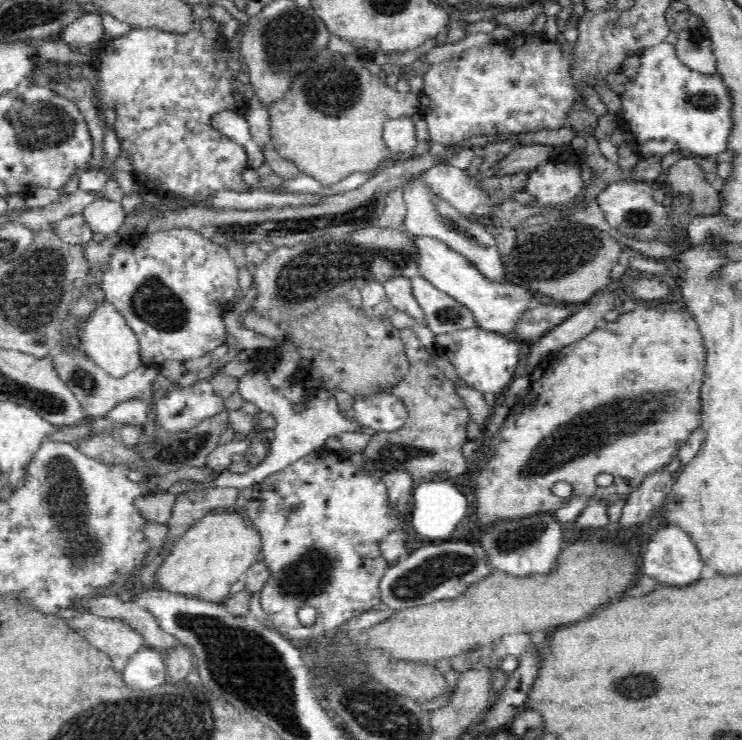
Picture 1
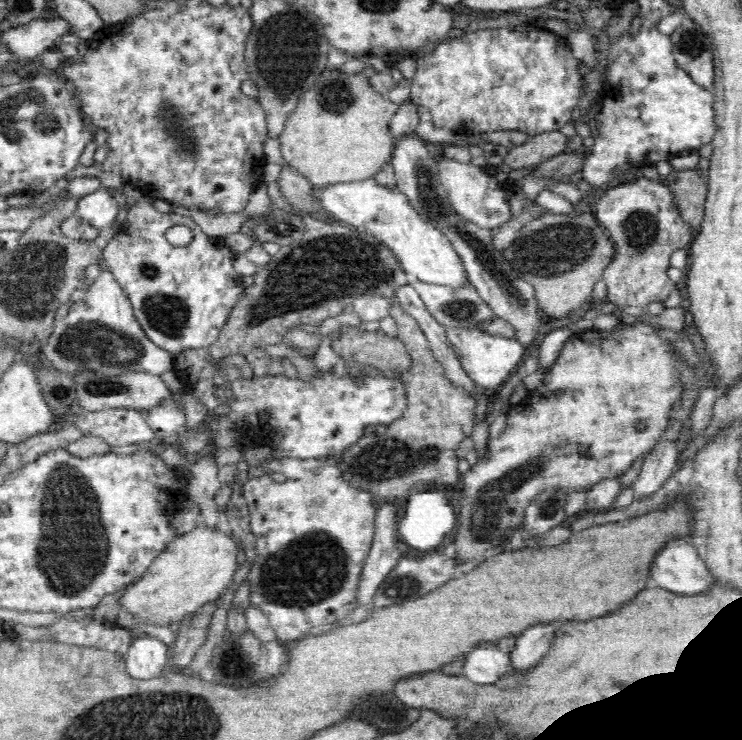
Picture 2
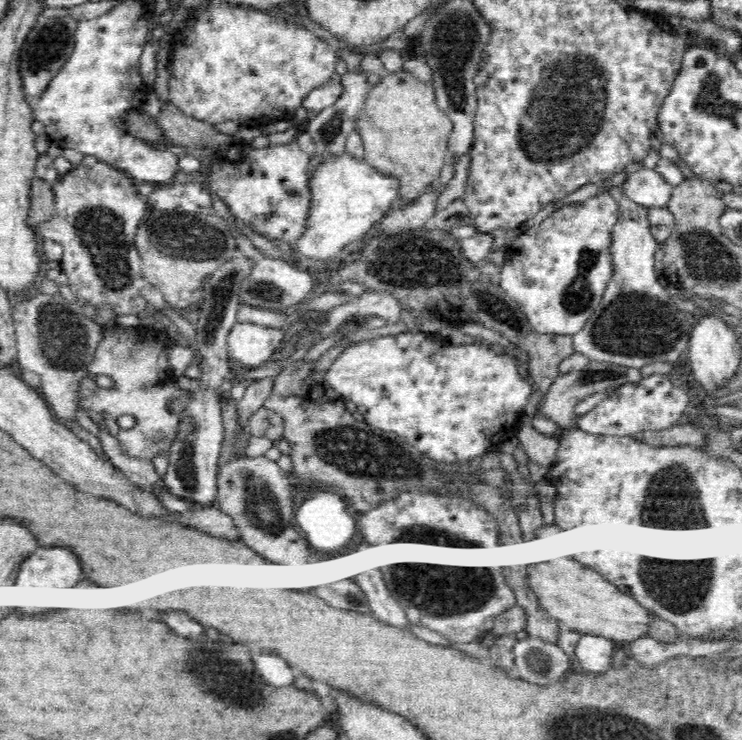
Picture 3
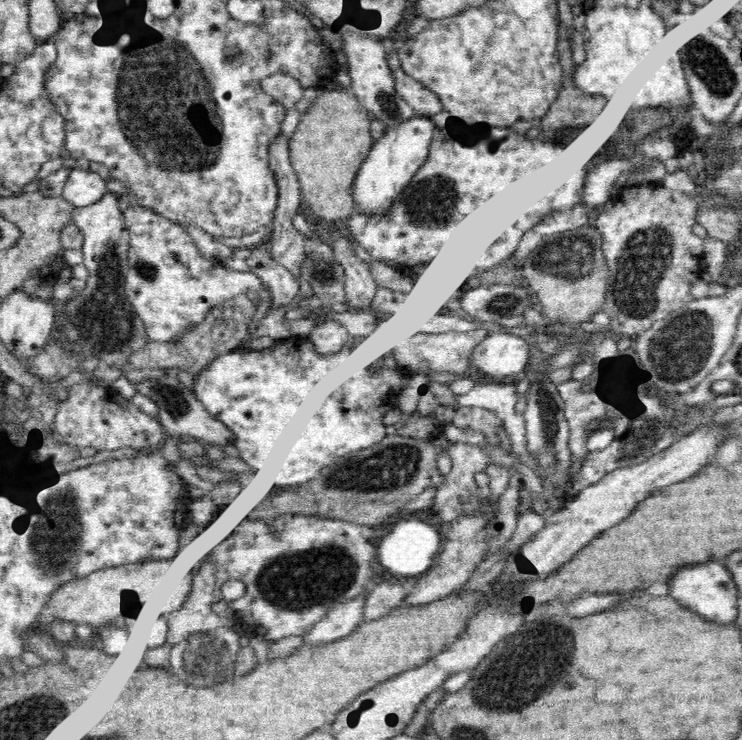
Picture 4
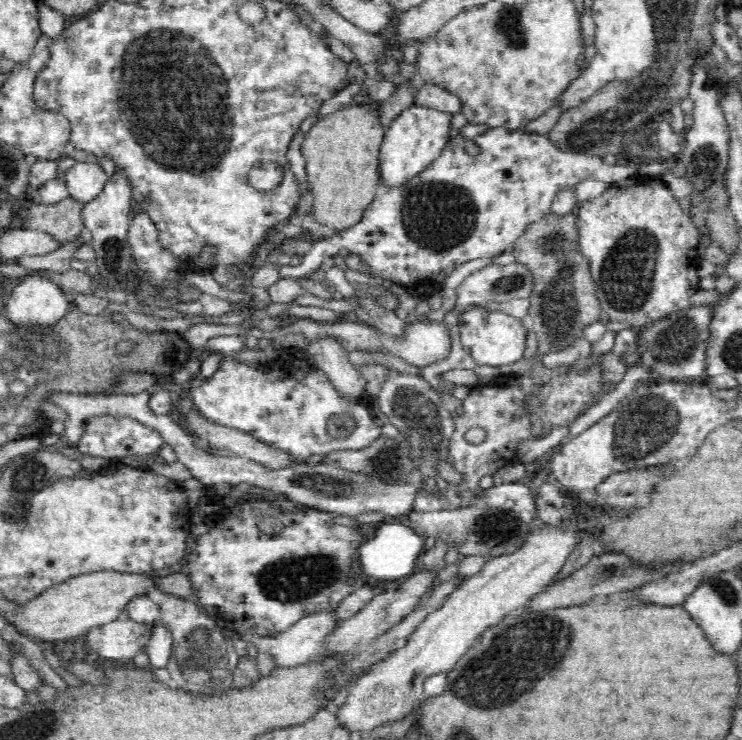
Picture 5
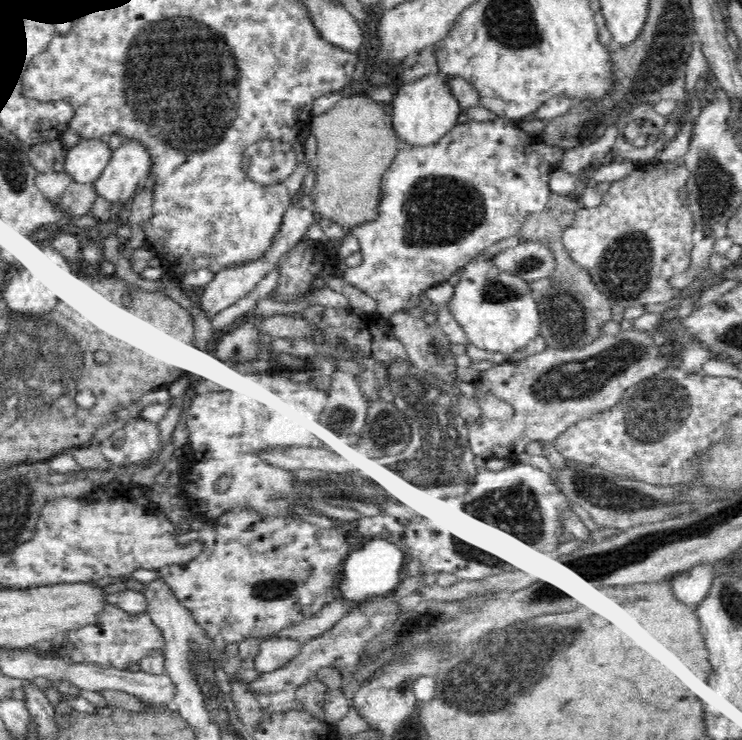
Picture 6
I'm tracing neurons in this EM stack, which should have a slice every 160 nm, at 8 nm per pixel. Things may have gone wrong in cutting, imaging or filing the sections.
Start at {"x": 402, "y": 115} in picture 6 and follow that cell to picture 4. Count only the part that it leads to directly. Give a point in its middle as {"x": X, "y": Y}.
{"x": 392, "y": 163}

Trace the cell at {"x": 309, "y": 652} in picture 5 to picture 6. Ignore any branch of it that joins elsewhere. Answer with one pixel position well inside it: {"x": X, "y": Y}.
{"x": 273, "y": 655}

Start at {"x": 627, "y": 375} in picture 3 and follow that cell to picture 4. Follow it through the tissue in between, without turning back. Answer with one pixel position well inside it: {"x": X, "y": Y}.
{"x": 179, "y": 411}

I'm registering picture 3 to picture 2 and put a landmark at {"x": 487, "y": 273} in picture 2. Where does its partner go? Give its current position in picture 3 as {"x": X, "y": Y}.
{"x": 253, "y": 263}

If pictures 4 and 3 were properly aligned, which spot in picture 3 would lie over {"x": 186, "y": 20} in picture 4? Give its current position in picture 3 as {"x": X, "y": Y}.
{"x": 546, "y": 13}

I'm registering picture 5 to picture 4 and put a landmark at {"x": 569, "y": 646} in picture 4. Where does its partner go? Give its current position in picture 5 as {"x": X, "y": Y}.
{"x": 564, "y": 642}

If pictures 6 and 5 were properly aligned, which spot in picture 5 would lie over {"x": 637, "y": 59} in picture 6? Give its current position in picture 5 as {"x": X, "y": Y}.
{"x": 634, "y": 63}

